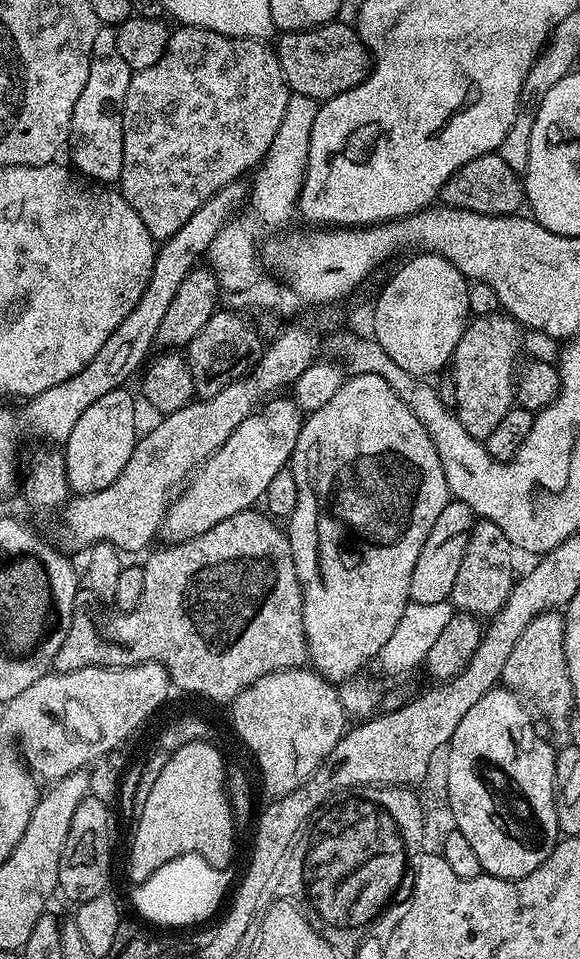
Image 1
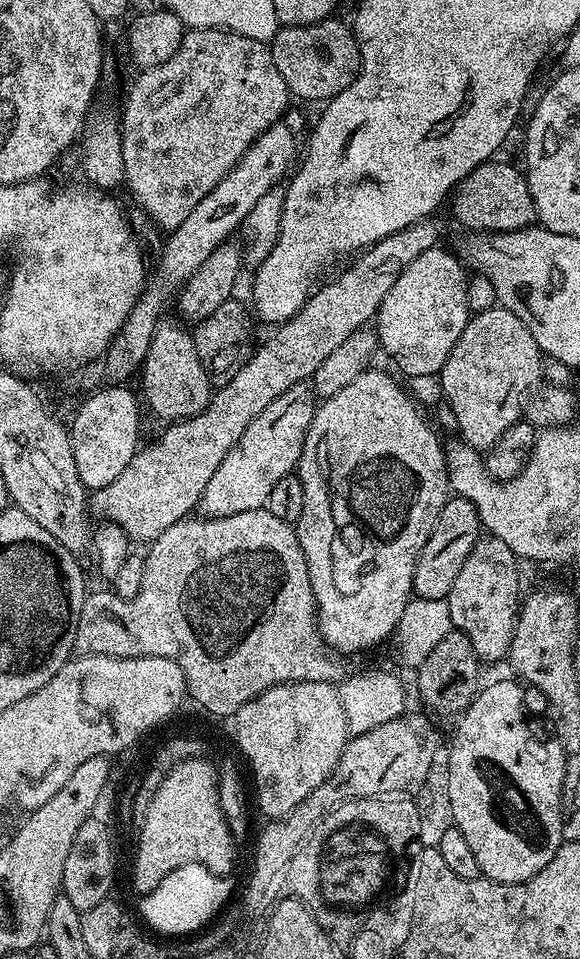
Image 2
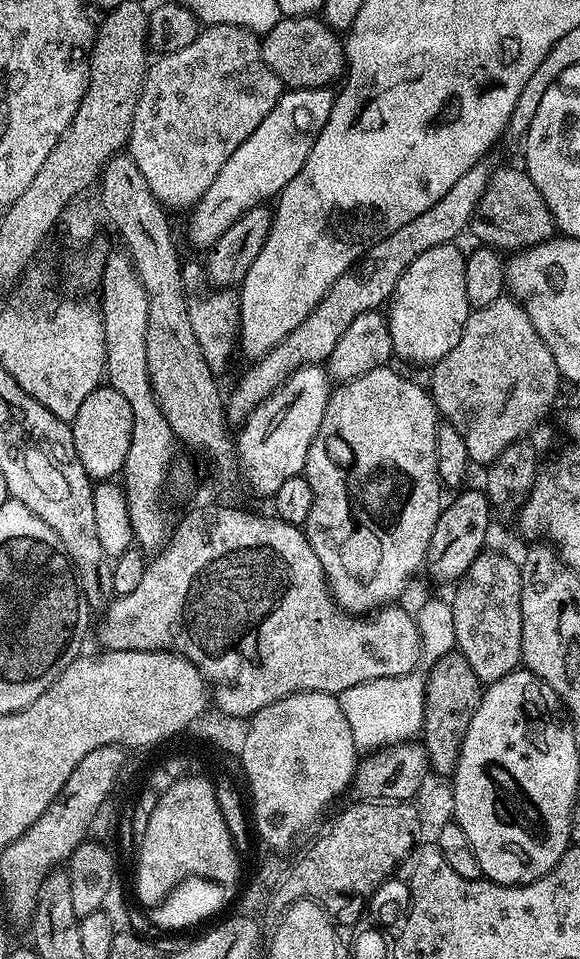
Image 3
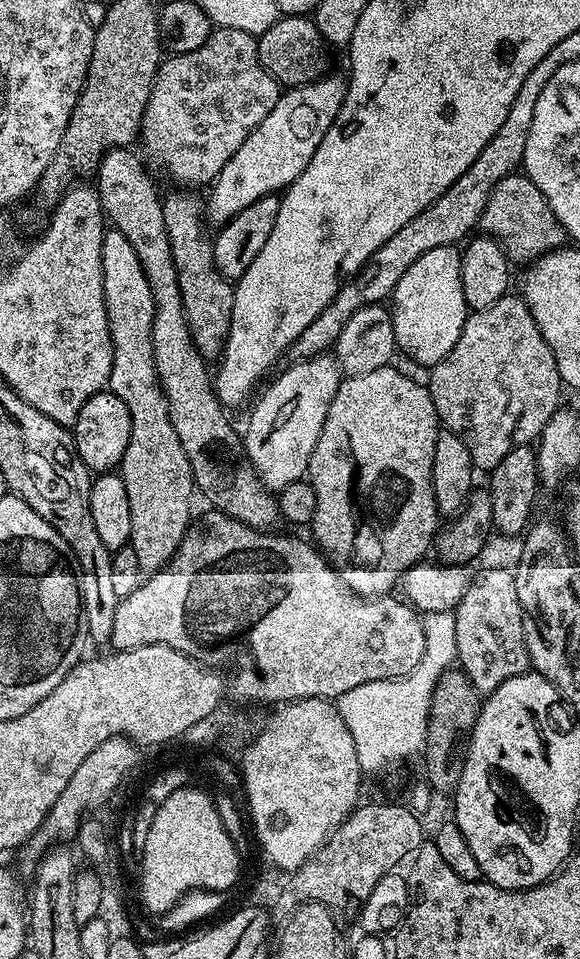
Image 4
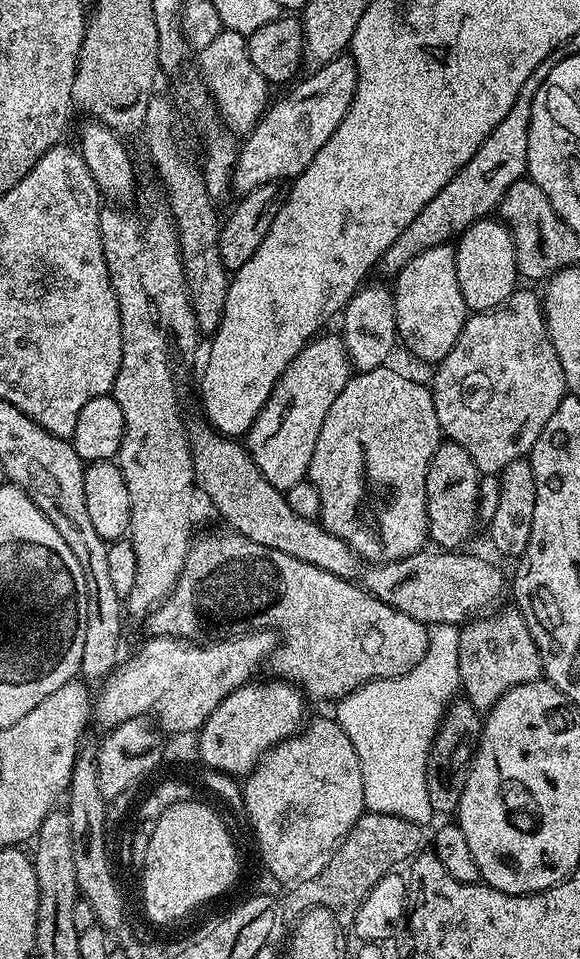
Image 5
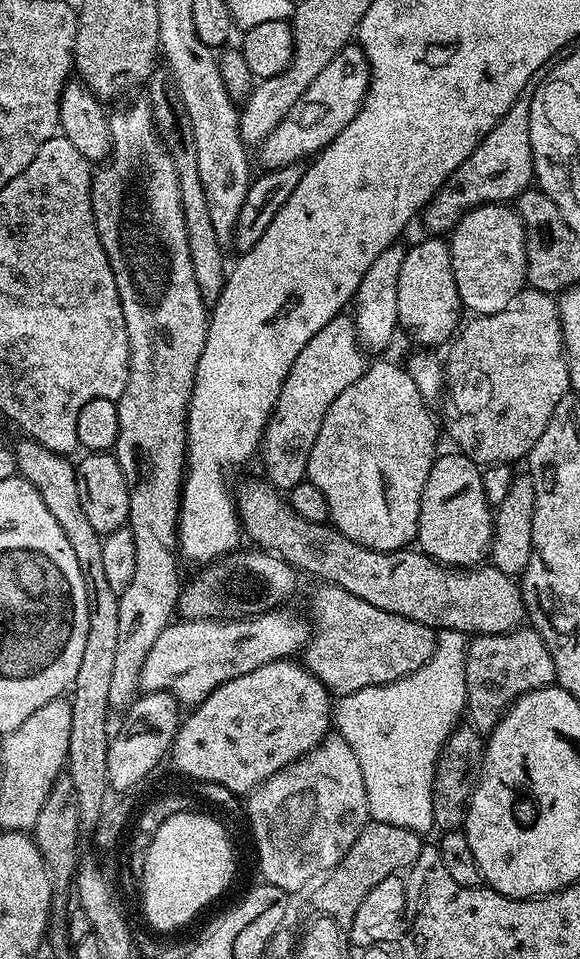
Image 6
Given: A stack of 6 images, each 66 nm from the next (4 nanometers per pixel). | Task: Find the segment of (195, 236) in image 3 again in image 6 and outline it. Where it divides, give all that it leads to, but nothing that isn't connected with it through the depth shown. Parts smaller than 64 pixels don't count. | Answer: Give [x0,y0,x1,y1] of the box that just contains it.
[258,43,371,170]

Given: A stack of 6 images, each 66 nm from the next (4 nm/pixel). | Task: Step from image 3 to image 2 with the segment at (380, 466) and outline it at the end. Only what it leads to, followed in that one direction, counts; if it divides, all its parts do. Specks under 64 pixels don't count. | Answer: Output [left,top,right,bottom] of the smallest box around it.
[294,370,450,654]

